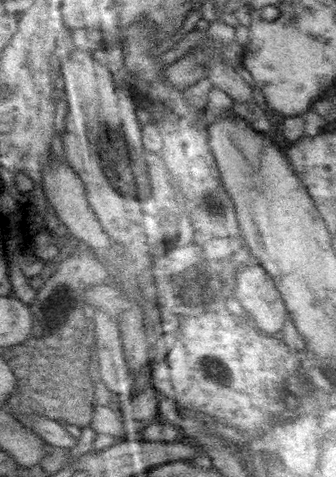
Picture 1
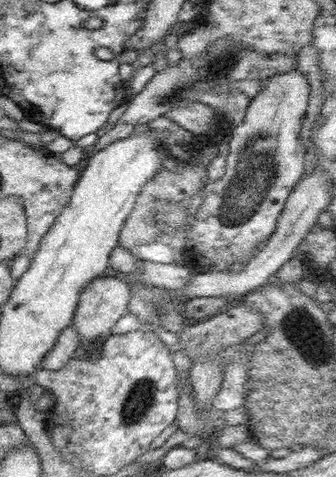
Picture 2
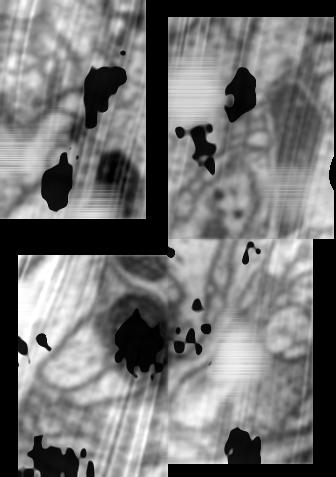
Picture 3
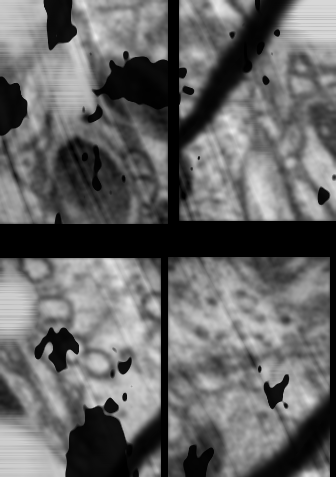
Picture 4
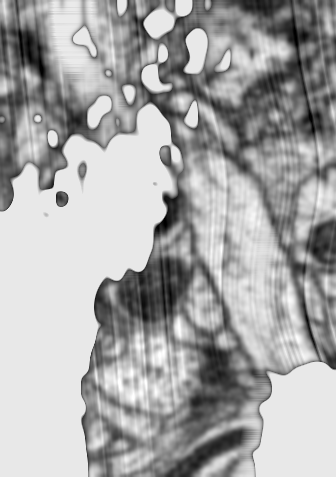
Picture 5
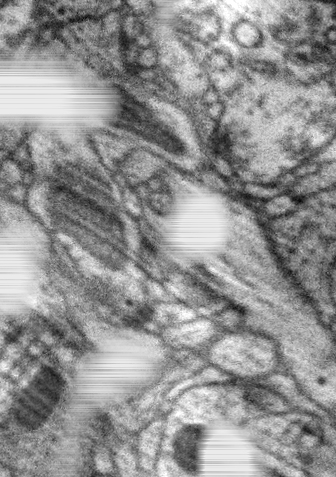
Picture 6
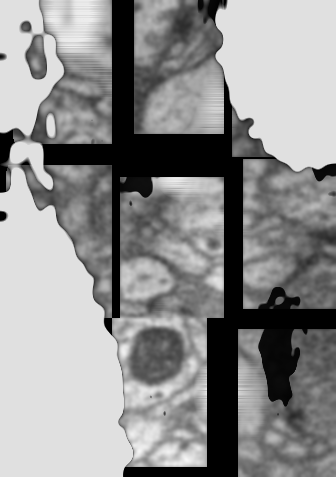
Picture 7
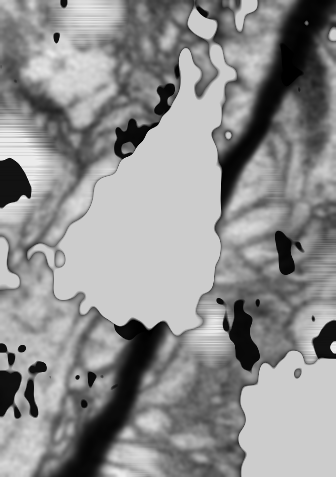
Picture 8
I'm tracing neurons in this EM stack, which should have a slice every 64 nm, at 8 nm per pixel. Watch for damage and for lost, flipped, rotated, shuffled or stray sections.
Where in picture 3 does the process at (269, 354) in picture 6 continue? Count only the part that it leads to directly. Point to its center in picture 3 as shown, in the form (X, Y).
(75, 362)

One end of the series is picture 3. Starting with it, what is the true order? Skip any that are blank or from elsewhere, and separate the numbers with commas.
3, 5, 8, 1, 2, 6, 7, 4

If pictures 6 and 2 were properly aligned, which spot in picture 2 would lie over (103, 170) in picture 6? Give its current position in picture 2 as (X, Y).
(239, 128)

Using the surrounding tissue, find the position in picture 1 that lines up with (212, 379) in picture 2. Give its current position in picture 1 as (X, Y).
(131, 363)

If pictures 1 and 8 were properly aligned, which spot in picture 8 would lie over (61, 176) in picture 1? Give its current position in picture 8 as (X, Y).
(278, 204)

